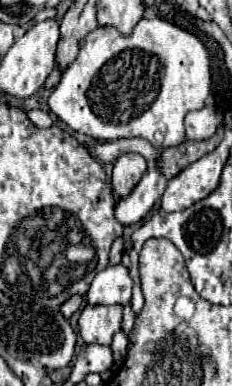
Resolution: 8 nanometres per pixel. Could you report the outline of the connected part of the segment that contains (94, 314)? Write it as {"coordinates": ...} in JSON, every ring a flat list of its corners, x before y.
{"coordinates":[[96,305,96,307,84,307,78,327,80,337,84,343,100,343,110,345,114,333,120,331,122,323,122,305]]}

